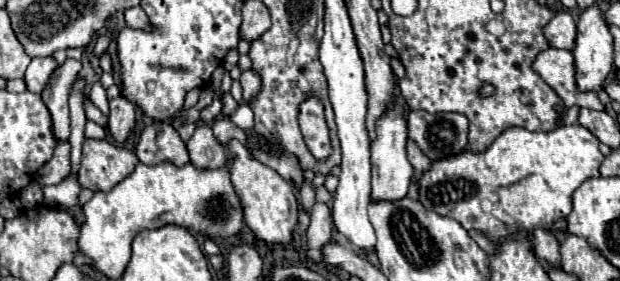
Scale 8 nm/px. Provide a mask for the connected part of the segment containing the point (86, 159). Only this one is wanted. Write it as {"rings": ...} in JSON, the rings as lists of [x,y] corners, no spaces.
{"rings":[[[85,140],[79,182],[89,190],[111,190],[137,166],[135,152],[107,140]]]}

